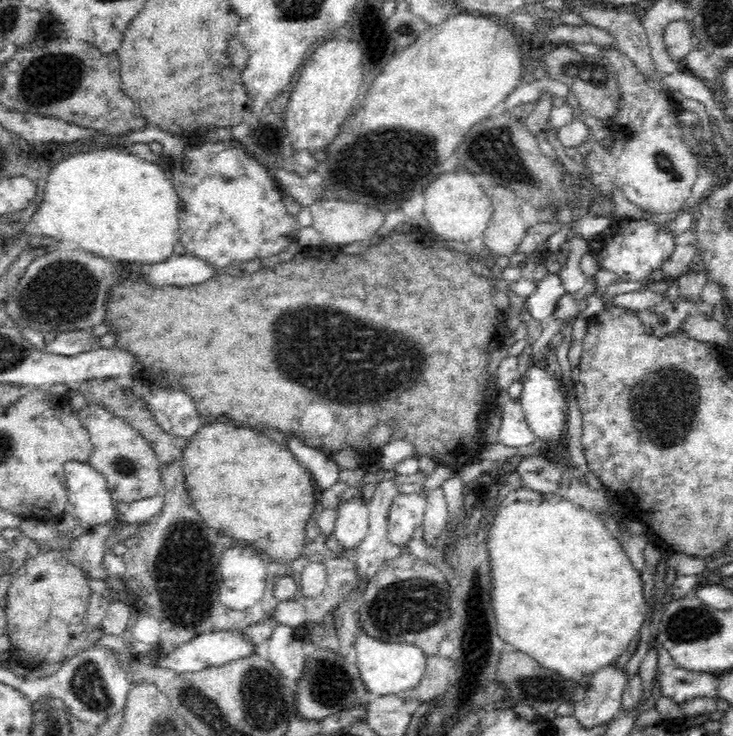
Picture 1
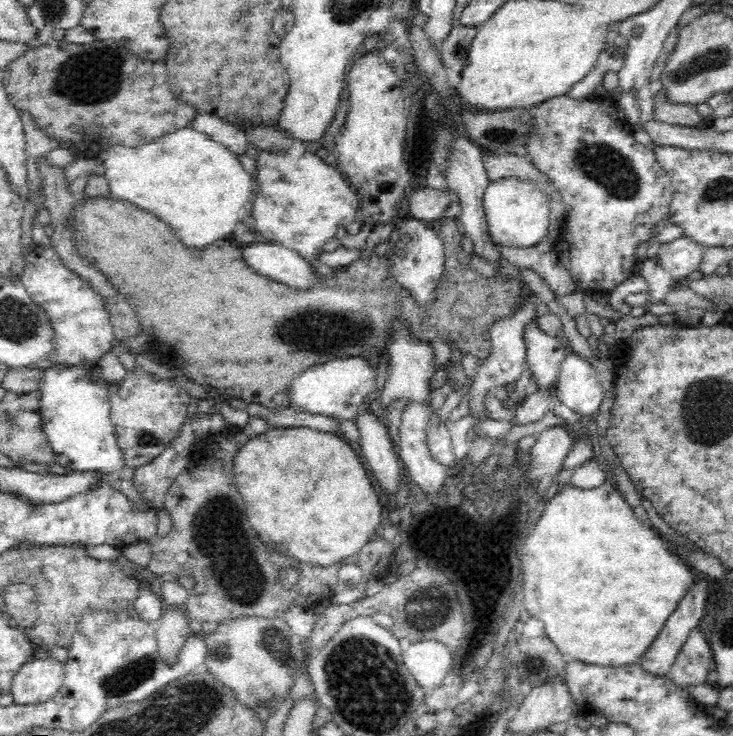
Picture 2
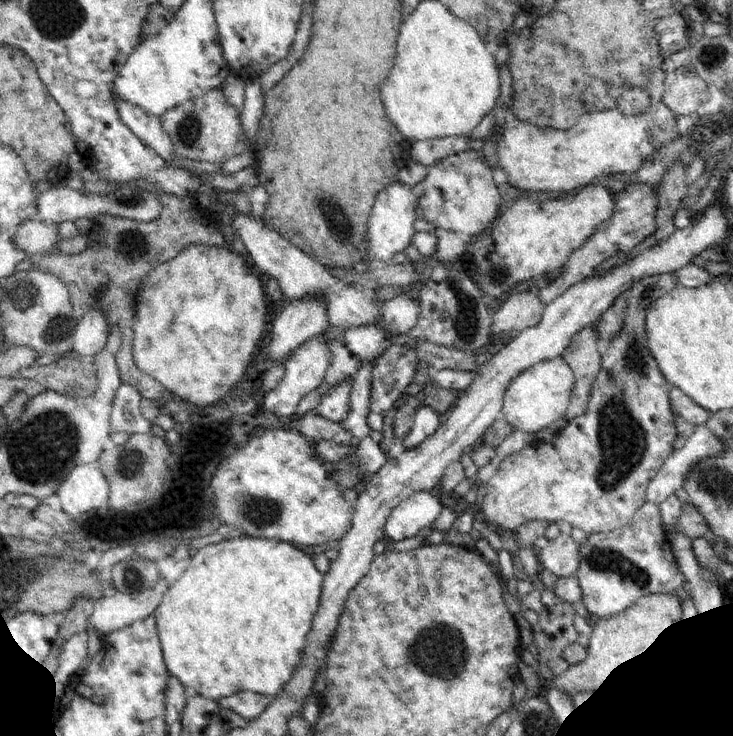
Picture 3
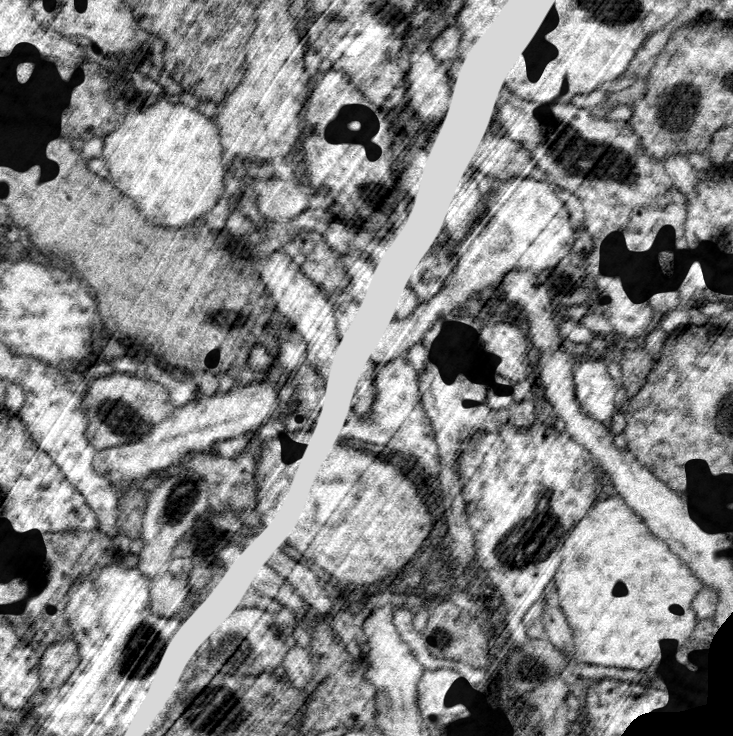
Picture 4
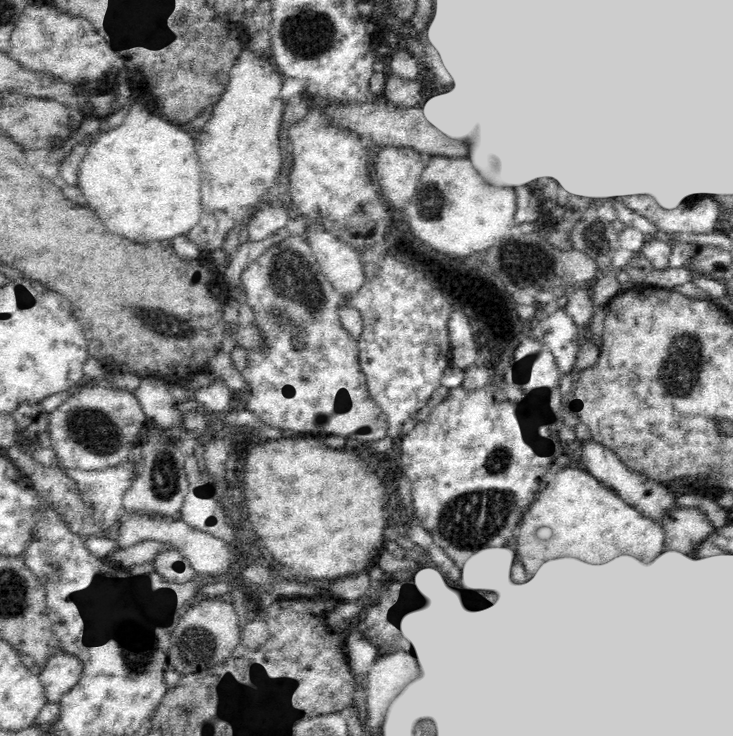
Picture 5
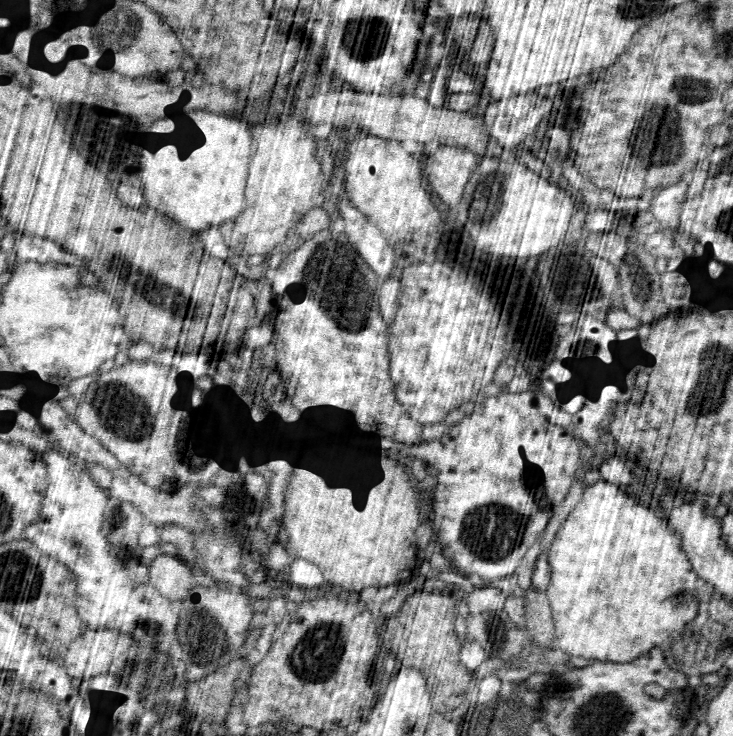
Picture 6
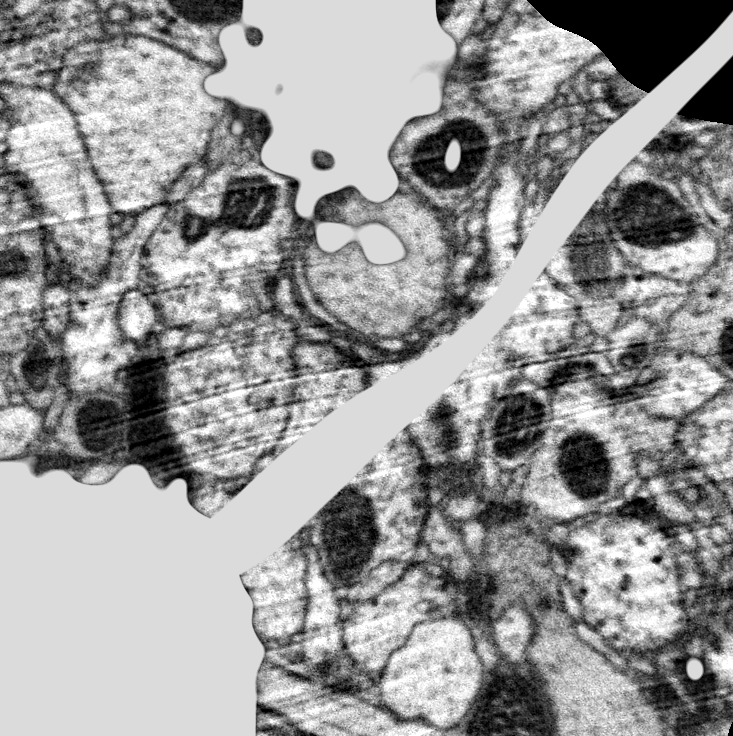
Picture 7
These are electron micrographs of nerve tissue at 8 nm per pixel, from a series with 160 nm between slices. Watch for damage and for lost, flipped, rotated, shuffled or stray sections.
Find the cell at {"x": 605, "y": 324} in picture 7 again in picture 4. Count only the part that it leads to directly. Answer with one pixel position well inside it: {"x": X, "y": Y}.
{"x": 169, "y": 595}

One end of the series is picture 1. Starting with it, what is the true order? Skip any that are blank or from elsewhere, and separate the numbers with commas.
1, 2, 3, 4, 5, 6, 7

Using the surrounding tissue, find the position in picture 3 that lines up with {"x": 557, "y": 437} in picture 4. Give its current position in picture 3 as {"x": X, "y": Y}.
{"x": 352, "y": 494}

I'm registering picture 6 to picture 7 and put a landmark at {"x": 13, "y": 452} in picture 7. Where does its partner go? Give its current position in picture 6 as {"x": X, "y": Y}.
{"x": 646, "y": 228}

